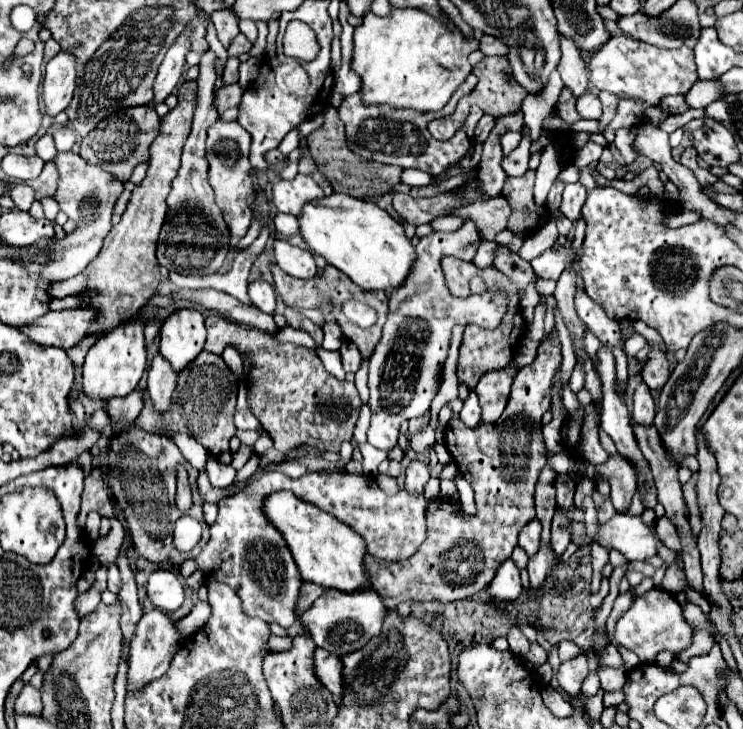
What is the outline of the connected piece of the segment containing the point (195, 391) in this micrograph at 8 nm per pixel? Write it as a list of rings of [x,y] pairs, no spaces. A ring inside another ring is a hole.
[[[202,352],[182,374],[178,374],[178,386],[174,392],[174,402],[170,412],[166,414],[154,414],[152,402],[148,394],[144,392],[144,410],[136,418],[136,426],[144,428],[148,432],[162,432],[162,430],[174,430],[174,432],[188,432],[192,434],[204,448],[220,456],[228,450],[230,438],[236,434],[234,426],[234,412],[236,412],[236,392],[238,392],[238,376],[226,366],[222,356],[212,352]]]

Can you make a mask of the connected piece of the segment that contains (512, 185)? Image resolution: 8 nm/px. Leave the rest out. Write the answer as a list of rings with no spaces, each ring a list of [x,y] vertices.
[[[528,170],[520,178],[506,178],[506,186],[502,190],[502,194],[512,206],[508,230],[512,230],[518,236],[528,236],[548,220],[546,210],[536,208],[532,188],[534,188],[534,170]]]

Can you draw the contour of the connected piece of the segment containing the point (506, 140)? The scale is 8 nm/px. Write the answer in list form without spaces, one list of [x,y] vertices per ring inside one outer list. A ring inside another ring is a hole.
[[[506,132],[504,136],[502,136],[502,152],[504,152],[504,156],[508,156],[512,150],[516,150],[518,148],[518,142],[520,142],[520,132]]]

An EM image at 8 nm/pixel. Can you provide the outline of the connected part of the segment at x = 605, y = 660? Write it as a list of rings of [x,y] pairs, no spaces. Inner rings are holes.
[[[608,644],[608,648],[602,654],[602,664],[604,666],[612,666],[612,668],[620,668],[622,666],[622,656],[620,656],[620,652],[618,652],[616,646]]]

